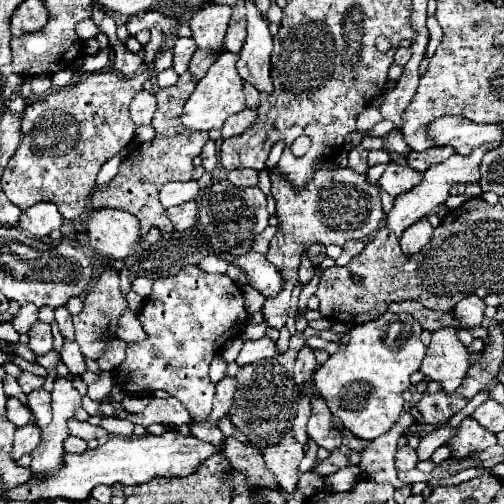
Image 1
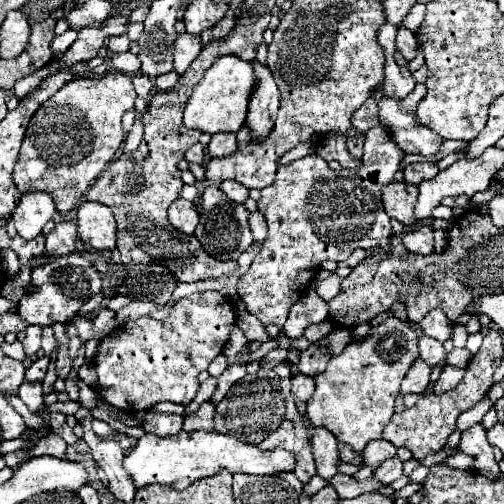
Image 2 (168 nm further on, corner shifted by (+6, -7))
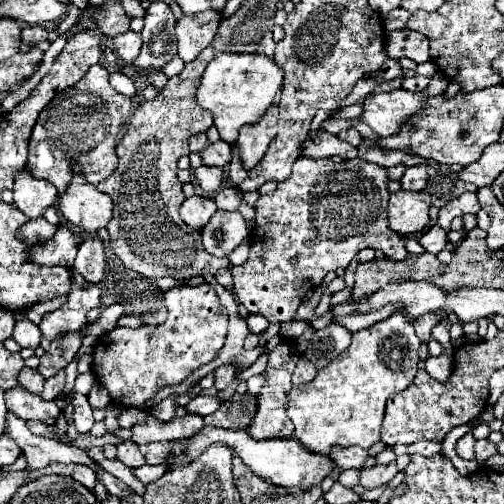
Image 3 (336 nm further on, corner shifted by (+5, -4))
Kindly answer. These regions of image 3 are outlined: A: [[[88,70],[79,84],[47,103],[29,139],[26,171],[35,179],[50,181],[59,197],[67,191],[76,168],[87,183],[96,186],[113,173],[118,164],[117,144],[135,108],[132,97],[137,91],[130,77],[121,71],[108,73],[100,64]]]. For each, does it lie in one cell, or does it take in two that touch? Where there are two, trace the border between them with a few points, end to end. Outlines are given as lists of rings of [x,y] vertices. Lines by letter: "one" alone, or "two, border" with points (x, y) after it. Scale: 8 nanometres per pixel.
A: two, border (110, 73), (107, 76), (108, 82), (118, 92), (131, 98)

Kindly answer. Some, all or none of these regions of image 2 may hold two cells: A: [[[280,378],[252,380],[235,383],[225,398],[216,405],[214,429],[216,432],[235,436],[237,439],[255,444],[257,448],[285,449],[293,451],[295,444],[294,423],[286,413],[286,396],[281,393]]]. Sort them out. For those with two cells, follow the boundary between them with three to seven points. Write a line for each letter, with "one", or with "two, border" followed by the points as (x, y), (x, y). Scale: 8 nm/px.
A: two, border (285, 416), (270, 434), (255, 444)

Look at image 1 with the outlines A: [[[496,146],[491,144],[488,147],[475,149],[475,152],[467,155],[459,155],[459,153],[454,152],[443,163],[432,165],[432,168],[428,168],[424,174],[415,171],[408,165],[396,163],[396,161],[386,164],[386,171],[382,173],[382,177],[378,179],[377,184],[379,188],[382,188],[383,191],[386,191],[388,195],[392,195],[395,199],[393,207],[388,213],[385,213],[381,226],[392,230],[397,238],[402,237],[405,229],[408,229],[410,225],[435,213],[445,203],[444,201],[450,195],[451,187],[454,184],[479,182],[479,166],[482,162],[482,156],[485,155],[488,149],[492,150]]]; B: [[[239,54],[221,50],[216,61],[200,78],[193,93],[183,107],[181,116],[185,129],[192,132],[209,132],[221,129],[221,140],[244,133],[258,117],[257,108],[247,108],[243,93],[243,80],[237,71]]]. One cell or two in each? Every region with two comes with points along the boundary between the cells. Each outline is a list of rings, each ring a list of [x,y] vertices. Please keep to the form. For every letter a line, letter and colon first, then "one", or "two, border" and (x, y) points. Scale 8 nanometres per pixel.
A: two, border (423, 174), (419, 183), (405, 192), (401, 192), (395, 198)
B: two, border (246, 108), (234, 112), (223, 123), (221, 128)

